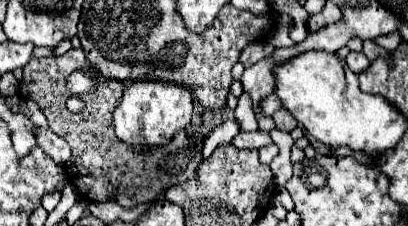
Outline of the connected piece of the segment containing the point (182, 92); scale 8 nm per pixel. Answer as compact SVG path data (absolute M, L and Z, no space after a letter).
M134 81L126 85L120 105L114 111L116 137L128 145L168 145L168 141L190 125L192 93L182 85L160 81Z

